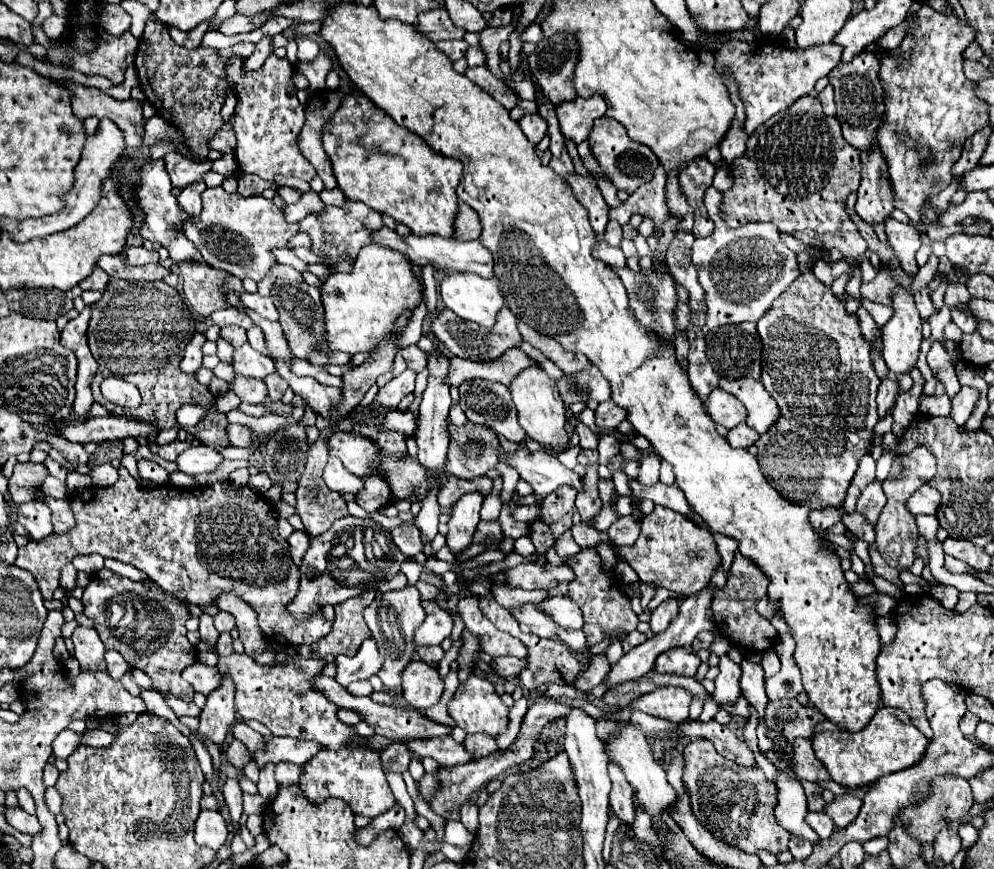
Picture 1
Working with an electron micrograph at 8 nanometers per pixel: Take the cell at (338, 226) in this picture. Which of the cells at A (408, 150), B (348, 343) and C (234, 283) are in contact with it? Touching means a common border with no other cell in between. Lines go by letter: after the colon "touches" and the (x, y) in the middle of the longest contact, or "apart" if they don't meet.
A: touches (366, 205)
B: touches (361, 248)
C: apart

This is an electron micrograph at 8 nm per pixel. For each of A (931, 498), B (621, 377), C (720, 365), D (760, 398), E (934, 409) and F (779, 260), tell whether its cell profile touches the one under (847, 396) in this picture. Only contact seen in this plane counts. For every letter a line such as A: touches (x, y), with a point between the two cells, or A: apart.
A: apart
B: touches (776, 489)
C: touches (760, 351)
D: touches (776, 404)
E: apart
F: touches (776, 298)

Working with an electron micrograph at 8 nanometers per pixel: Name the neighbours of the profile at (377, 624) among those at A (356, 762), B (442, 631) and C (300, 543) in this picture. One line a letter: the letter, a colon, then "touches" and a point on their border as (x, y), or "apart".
A: apart
B: touches (421, 624)
C: apart

